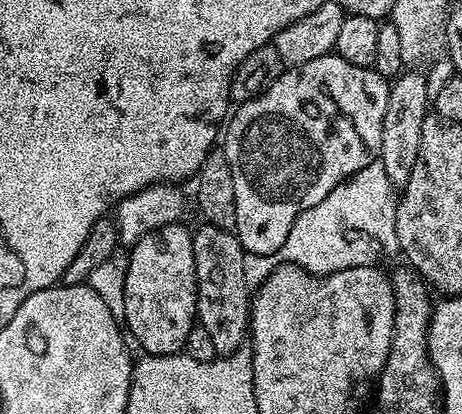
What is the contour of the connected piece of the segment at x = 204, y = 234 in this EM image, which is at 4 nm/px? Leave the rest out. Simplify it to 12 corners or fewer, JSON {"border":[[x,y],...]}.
{"border":[[235,231],[192,232],[196,318],[217,357],[250,336],[246,253]]}

